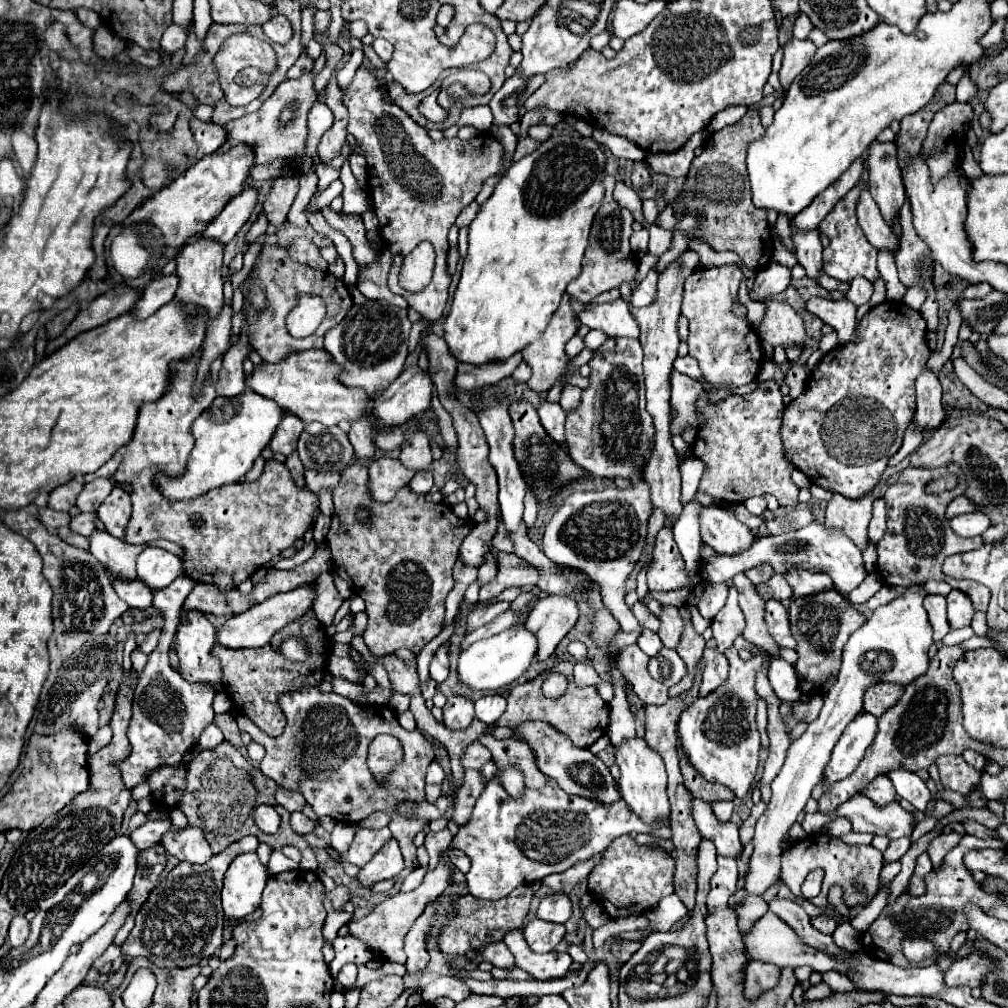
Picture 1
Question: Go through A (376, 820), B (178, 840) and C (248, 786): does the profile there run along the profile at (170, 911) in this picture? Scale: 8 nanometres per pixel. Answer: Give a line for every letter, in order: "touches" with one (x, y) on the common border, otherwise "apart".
A: apart
B: touches (197, 863)
C: touches (238, 840)

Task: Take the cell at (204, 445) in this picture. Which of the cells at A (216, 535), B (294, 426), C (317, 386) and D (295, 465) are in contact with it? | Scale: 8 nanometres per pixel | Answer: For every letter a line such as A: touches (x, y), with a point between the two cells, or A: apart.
A: touches (186, 467)
B: touches (275, 429)
C: touches (268, 398)
D: apart

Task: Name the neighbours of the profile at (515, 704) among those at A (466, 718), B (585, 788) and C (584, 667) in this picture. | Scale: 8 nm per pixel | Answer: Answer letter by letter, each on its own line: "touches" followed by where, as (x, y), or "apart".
A: apart
B: touches (554, 729)
C: touches (576, 682)

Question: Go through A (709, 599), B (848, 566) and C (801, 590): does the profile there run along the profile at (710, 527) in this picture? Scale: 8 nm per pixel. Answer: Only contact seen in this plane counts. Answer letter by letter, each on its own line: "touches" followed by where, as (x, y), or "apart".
A: apart
B: touches (739, 551)
C: apart

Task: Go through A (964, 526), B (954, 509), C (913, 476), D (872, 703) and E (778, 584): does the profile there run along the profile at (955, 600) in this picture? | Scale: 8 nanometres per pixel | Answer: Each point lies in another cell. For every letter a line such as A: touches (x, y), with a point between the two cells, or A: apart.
A: apart
B: apart
C: touches (966, 596)
D: apart
E: apart

